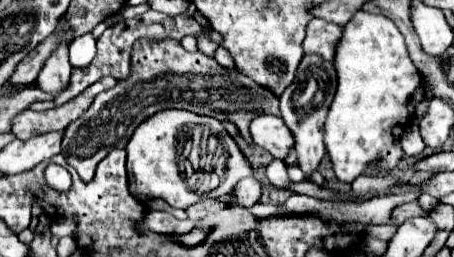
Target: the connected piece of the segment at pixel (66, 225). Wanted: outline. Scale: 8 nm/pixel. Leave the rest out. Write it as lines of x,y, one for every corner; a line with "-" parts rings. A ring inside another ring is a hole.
57,220
57,222
53,222
51,224
51,232
55,234
55,236
73,236
73,230
75,228
75,222
73,220

